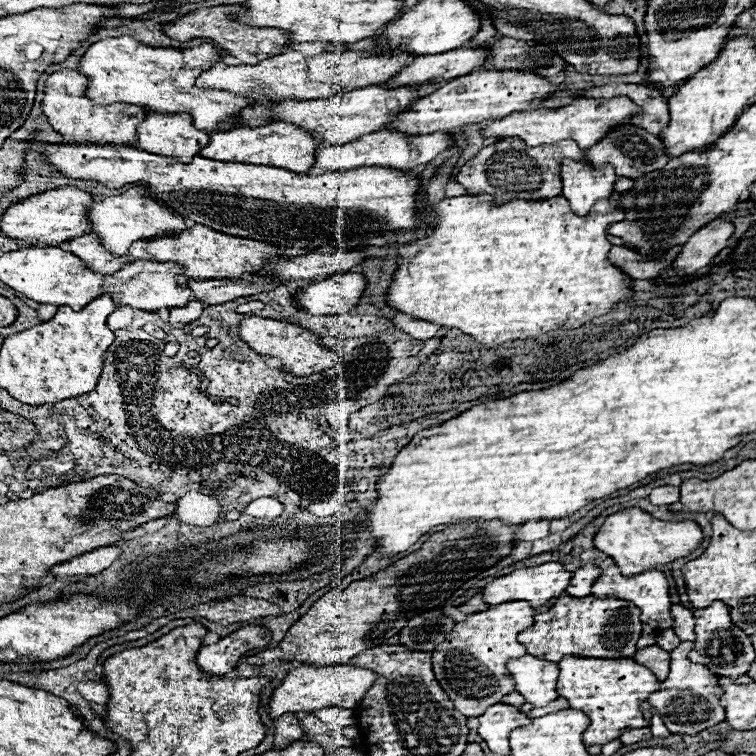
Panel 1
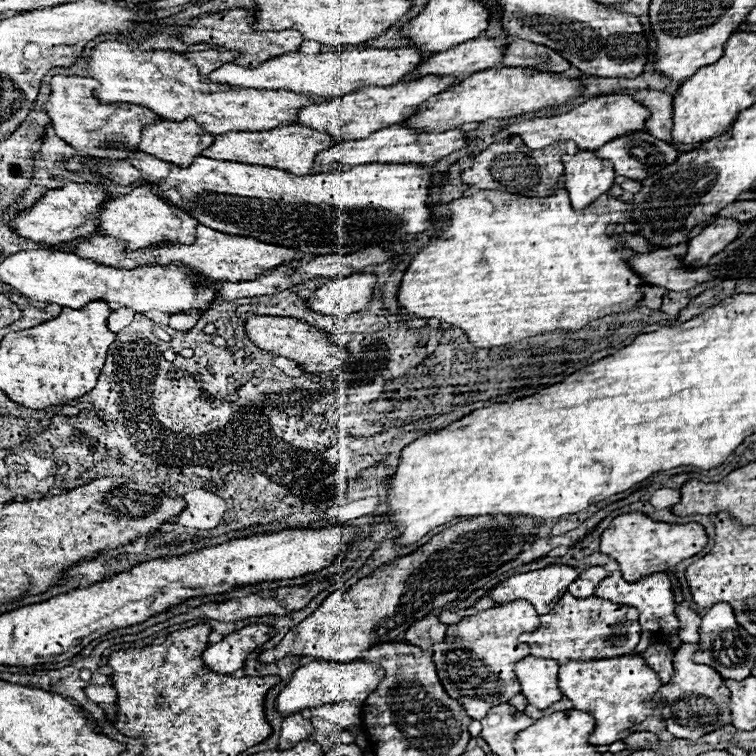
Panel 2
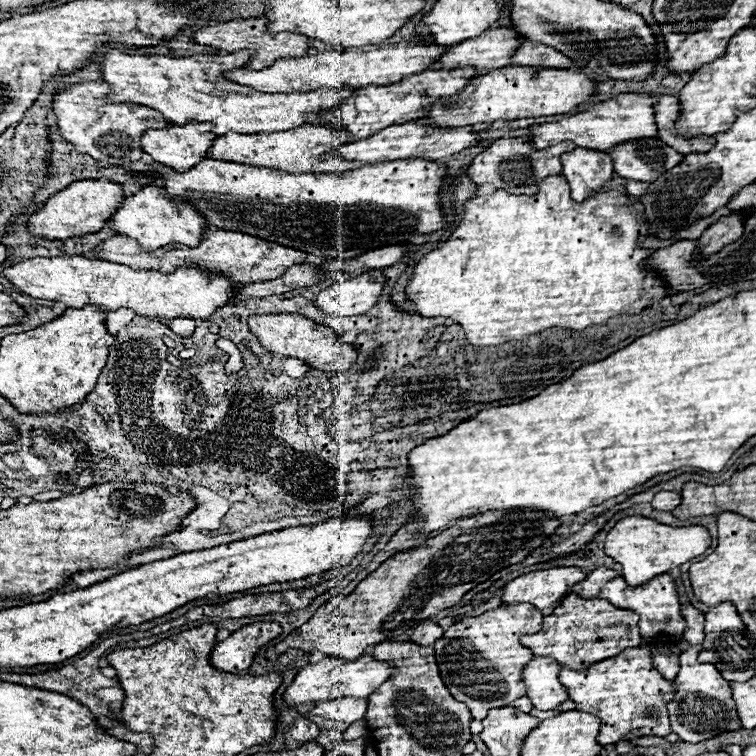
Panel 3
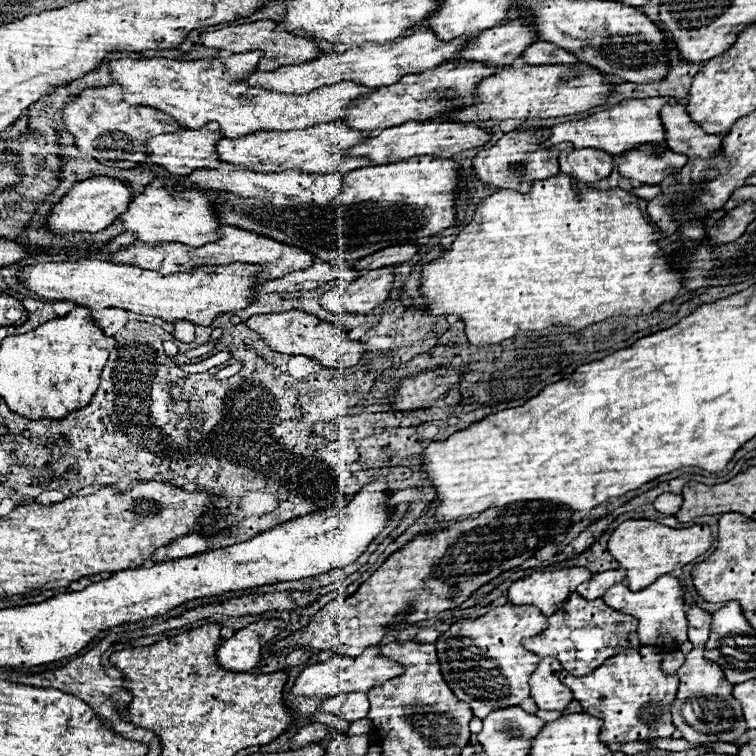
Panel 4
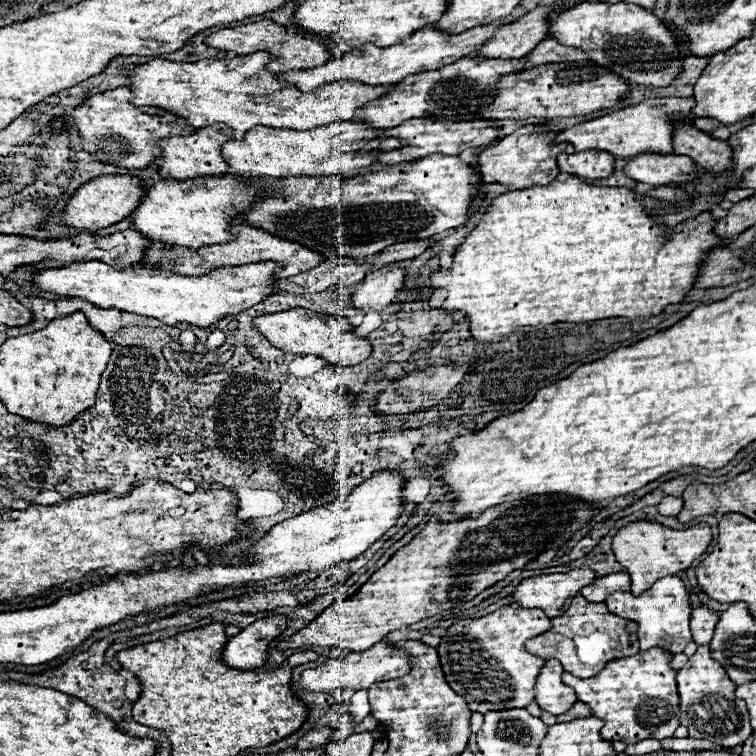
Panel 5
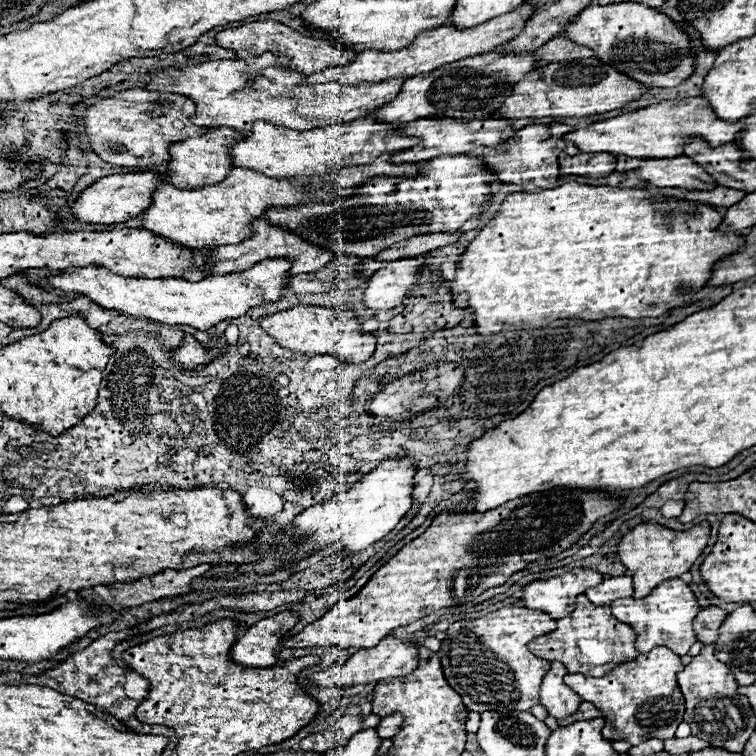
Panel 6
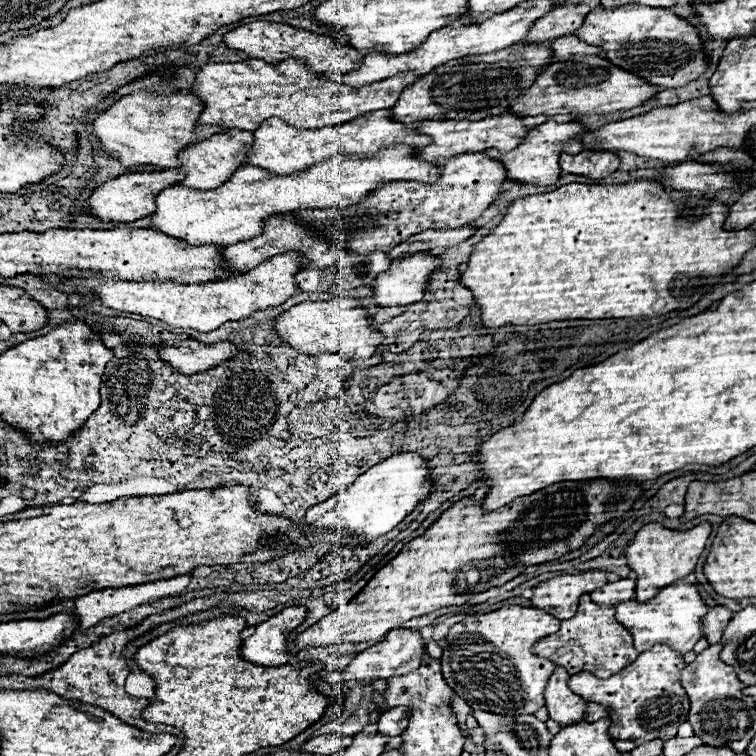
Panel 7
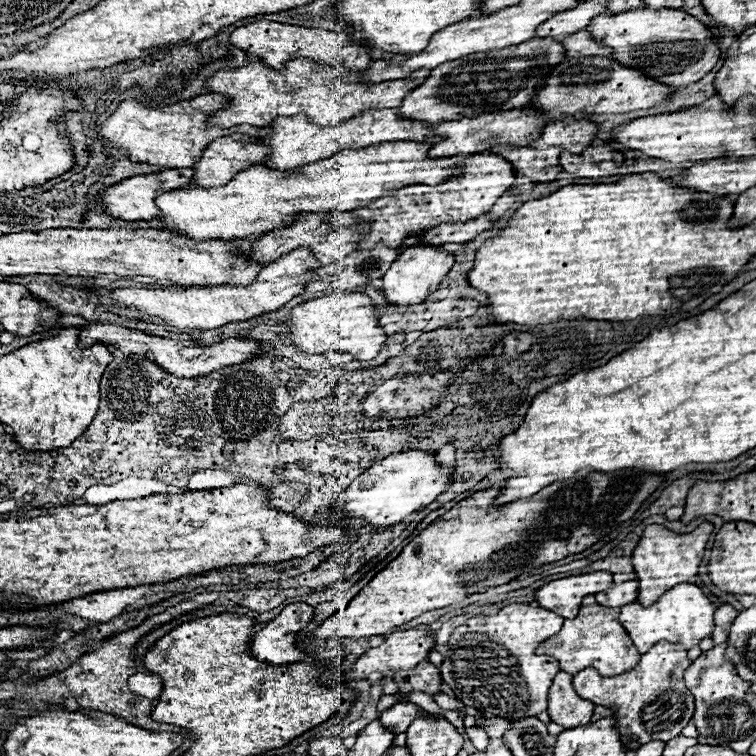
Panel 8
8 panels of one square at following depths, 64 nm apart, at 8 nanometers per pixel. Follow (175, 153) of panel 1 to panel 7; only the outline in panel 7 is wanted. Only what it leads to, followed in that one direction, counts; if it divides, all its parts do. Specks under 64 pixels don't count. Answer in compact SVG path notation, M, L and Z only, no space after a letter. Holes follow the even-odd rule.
M226 130L220 134L214 134L206 140L188 144L184 150L178 152L180 160L180 170L184 172L184 180L178 182L178 186L186 188L198 188L198 190L210 190L216 188L218 184L226 182L234 170L244 166L244 152L252 142L252 132L242 132L242 130Z

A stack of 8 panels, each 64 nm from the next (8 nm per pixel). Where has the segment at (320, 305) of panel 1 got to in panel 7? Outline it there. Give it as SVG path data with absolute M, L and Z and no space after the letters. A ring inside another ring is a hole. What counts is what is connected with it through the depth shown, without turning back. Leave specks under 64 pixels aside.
M416 252L392 260L390 268L376 276L376 284L372 286L372 300L380 308L420 302L428 276L440 268L440 264L442 260L430 252Z

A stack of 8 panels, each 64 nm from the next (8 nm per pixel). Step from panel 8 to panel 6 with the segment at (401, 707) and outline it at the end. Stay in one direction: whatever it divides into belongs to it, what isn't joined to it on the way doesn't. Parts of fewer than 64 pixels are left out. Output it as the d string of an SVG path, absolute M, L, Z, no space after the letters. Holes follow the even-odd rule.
M392 716L392 718L382 718L378 728L376 728L376 734L380 738L390 738L394 736L394 732L398 730L398 724L400 724L400 716Z

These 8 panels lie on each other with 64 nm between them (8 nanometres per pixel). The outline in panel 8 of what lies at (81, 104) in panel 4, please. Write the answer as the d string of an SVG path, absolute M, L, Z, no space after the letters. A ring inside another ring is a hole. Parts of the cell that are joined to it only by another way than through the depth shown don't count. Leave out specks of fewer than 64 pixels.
M202 94L190 100L178 100L162 108L150 108L138 102L136 98L128 98L128 100L122 100L120 106L108 116L108 120L100 124L100 132L116 148L126 150L132 162L144 162L144 164L164 166L164 168L188 168L198 160L198 156L202 154L202 148L206 148L204 144L208 144L214 138L228 136L232 132L242 132L242 134L260 138L266 132L270 132L268 127L248 125L234 126L229 129L208 126L206 116L210 116L210 112L222 110L224 106L226 106L224 96L214 96L214 94Z

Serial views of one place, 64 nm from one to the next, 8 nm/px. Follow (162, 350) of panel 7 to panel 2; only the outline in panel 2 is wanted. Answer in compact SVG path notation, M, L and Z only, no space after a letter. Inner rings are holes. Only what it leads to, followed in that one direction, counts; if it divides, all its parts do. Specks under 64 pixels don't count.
M190 310L190 312L176 312L170 316L170 328L180 330L180 332L188 332L200 318L198 310Z

